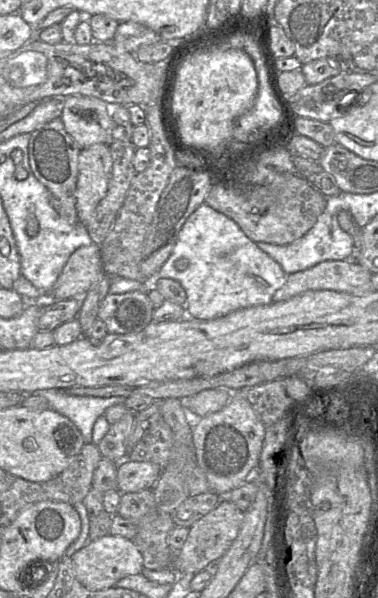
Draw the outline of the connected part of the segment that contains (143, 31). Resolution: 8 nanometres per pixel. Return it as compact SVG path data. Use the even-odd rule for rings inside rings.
M132 21L120 22L112 44L119 50L135 53L140 47L162 41L150 28Z

